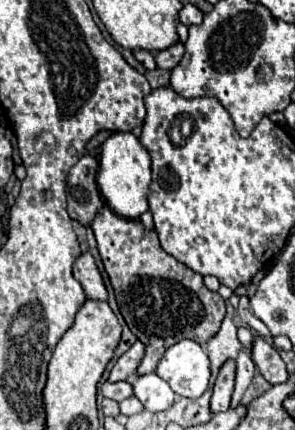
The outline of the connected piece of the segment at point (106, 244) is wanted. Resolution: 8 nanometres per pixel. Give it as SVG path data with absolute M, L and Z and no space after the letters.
M106 205L92 221L92 231L104 269L112 281L120 313L130 331L146 345L146 355L140 361L136 375L156 371L164 351L174 343L192 339L204 345L218 333L226 315L224 299L206 289L200 273L168 255L160 247L156 231L146 229L138 219L122 219Z

